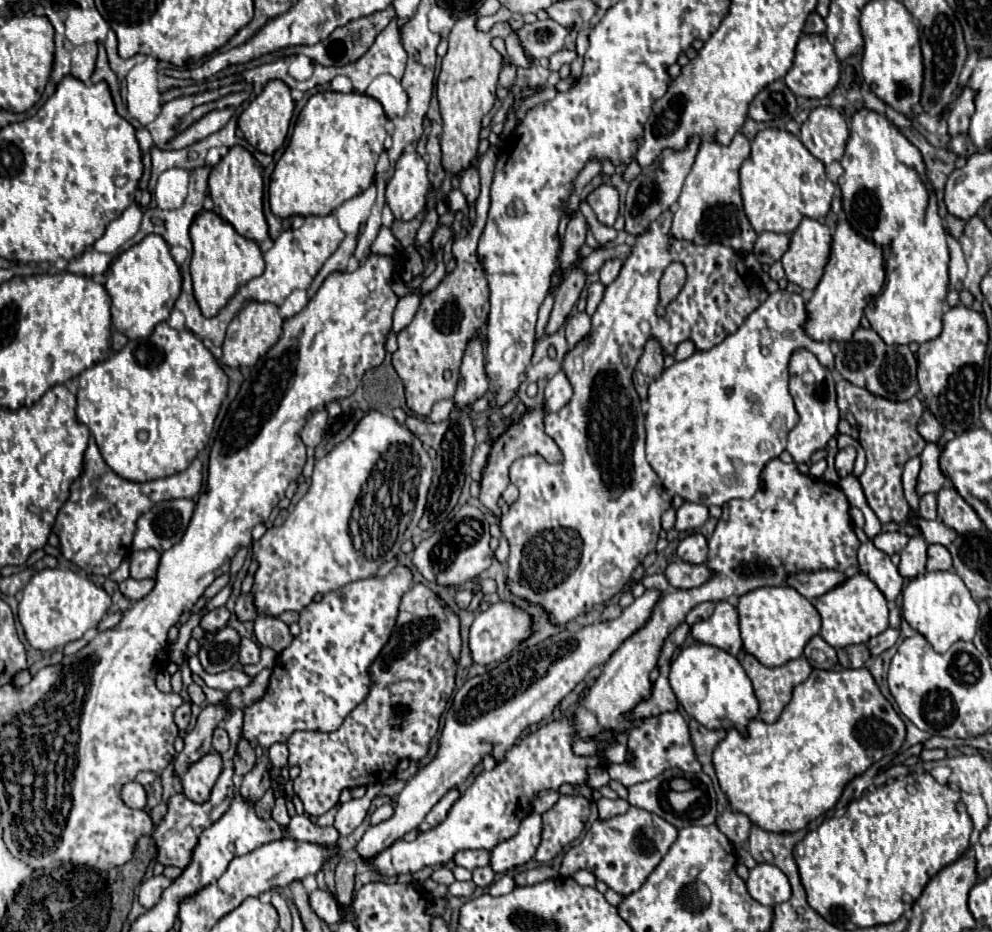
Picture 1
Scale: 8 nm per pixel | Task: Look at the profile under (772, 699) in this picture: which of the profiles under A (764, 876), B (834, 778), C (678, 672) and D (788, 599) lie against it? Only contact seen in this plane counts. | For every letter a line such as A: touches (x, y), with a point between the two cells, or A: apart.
A: apart
B: touches (787, 704)
C: touches (752, 688)
D: touches (768, 665)

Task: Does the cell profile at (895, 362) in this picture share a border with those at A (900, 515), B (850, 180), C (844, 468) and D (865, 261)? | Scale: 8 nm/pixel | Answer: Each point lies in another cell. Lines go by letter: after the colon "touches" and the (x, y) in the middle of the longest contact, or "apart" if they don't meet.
A: touches (874, 393)
B: touches (884, 341)
C: apart
D: touches (850, 337)

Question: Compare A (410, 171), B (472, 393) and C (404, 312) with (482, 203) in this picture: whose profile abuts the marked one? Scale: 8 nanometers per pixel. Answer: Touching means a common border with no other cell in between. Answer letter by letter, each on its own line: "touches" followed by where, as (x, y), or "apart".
A: apart
B: touches (461, 361)
C: touches (413, 317)

